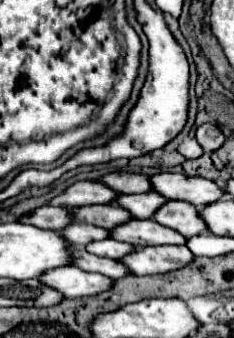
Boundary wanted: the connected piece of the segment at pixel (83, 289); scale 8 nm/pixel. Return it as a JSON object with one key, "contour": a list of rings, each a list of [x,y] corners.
{"contour":[[[65,266],[57,270],[49,270],[39,278],[43,284],[57,288],[67,298],[87,298],[97,296],[105,290],[111,290],[113,280],[103,274],[91,274],[77,266]]]}

